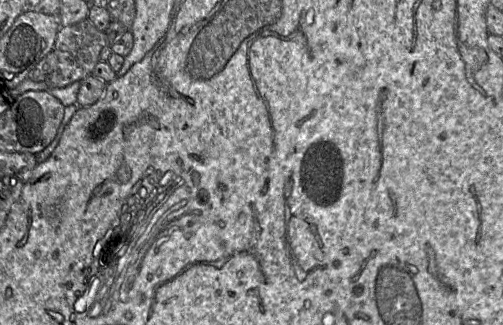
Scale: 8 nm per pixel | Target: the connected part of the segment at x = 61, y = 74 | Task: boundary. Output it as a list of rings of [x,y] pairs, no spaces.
[[[88,18],[76,24],[62,27],[57,34],[53,50],[57,55],[58,64],[44,82],[49,88],[63,88],[91,76],[93,69],[100,61],[100,53],[106,45],[105,32],[98,30]]]

